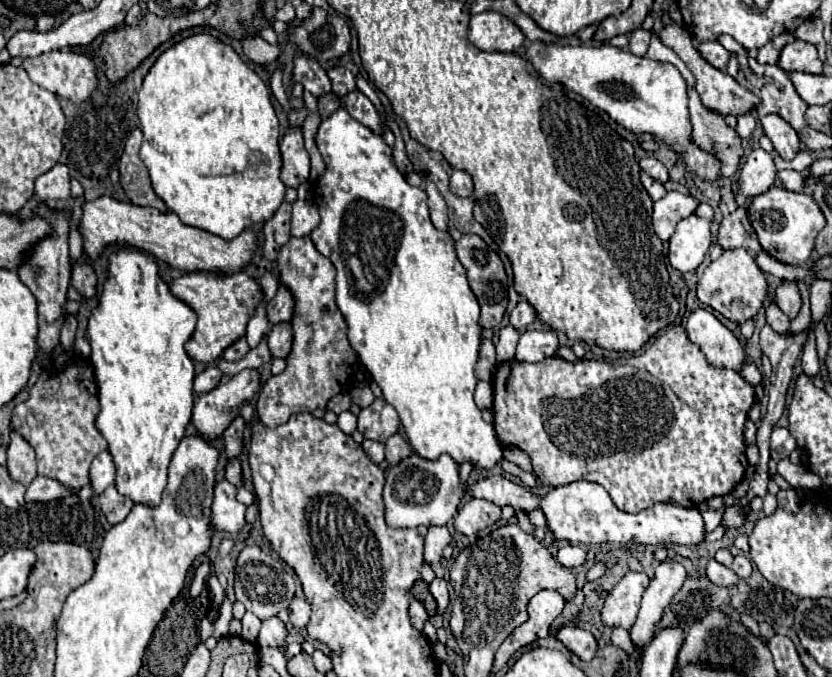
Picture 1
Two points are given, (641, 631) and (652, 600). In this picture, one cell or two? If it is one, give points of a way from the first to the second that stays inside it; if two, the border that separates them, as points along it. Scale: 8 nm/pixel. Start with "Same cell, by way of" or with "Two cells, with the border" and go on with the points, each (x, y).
Same cell, by way of (649, 616)

